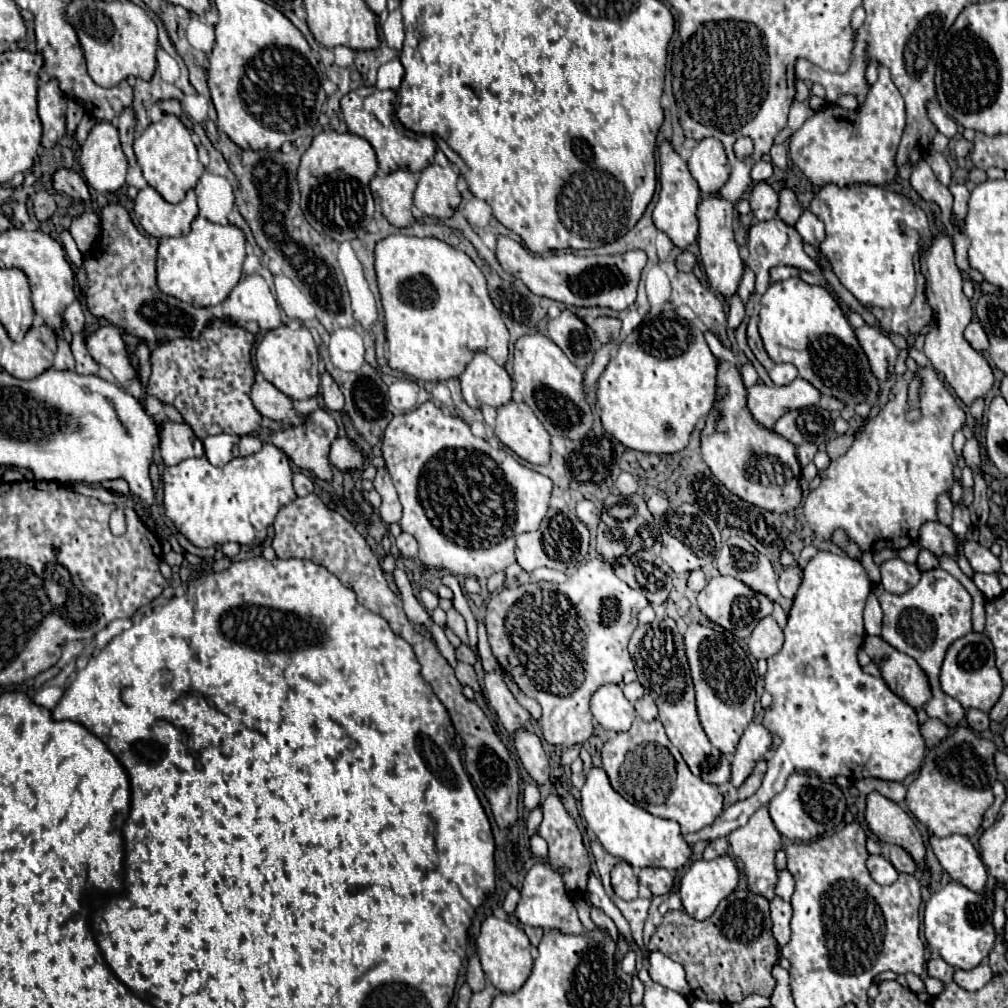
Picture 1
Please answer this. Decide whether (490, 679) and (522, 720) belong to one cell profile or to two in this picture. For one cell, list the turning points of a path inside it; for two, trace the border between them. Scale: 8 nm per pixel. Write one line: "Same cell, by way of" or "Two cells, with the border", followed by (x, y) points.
Same cell, by way of (523, 717)

